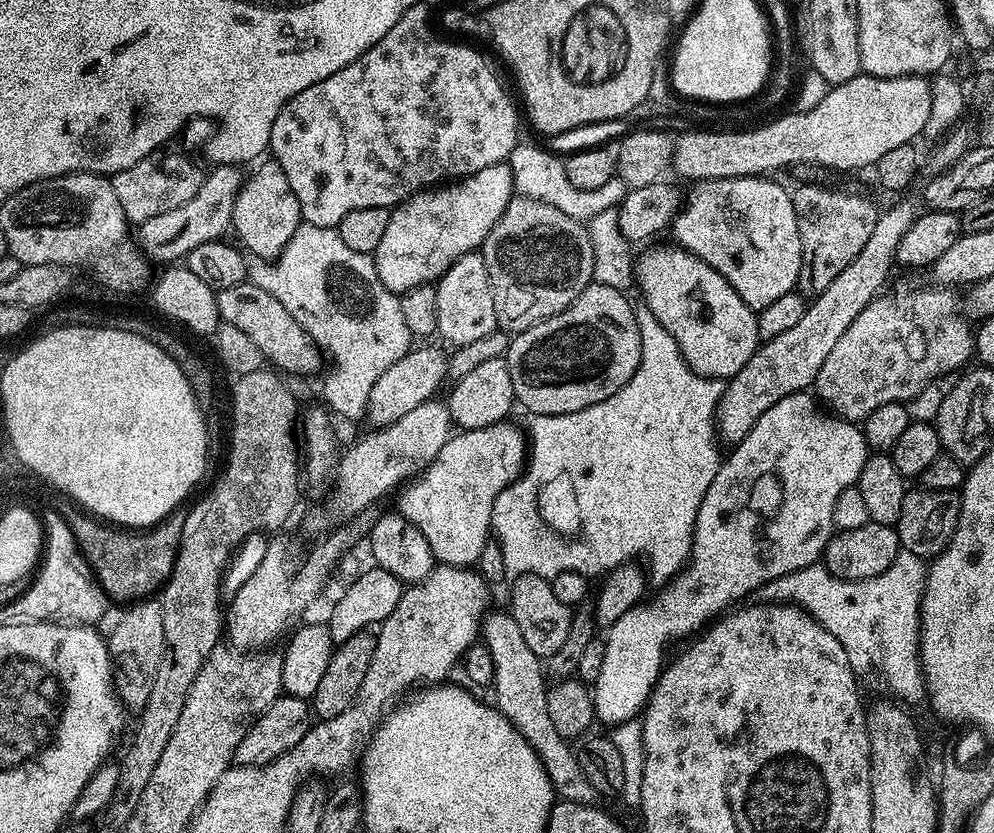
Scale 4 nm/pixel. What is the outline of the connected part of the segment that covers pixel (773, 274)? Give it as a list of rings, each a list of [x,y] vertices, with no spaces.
[[[739,176],[738,178],[722,178],[721,180],[701,180],[693,183],[692,188],[682,200],[682,207],[676,213],[676,219],[670,225],[670,233],[677,245],[681,248],[687,248],[689,252],[693,252],[698,258],[702,258],[702,262],[706,262],[710,266],[714,266],[714,270],[718,270],[718,274],[722,274],[722,278],[726,278],[726,282],[730,282],[730,286],[734,286],[736,293],[742,298],[742,302],[746,302],[754,310],[759,310],[770,306],[770,302],[782,298],[782,294],[793,291],[798,282],[798,274],[802,266],[802,242],[798,234],[798,218],[794,214],[794,202],[792,201],[792,192],[784,189],[782,185],[776,181],[776,178],[768,176]]]

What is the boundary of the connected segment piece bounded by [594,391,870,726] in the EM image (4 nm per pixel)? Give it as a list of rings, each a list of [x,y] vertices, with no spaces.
[[[807,391],[795,392],[786,398],[782,398],[782,402],[774,402],[774,406],[770,406],[770,410],[766,410],[762,414],[762,418],[758,418],[758,422],[754,422],[750,434],[746,434],[746,438],[742,438],[742,442],[735,445],[729,452],[732,453],[729,456],[727,453],[726,459],[720,465],[718,474],[714,474],[714,482],[710,482],[710,490],[706,490],[706,498],[702,498],[702,506],[698,506],[698,518],[694,526],[692,555],[688,557],[688,563],[684,571],[663,585],[662,590],[657,591],[660,593],[652,601],[649,599],[647,602],[641,602],[636,607],[626,610],[626,614],[622,614],[622,618],[618,618],[618,622],[614,622],[614,626],[607,629],[606,639],[604,640],[606,659],[602,666],[602,674],[598,674],[594,685],[596,719],[601,725],[603,723],[608,724],[607,726],[627,724],[635,721],[641,715],[649,697],[652,695],[652,689],[655,688],[656,681],[660,679],[662,669],[665,667],[664,651],[667,650],[668,643],[671,640],[680,640],[683,636],[690,635],[691,632],[697,631],[696,633],[699,633],[709,622],[715,621],[717,617],[727,613],[733,606],[747,601],[744,599],[751,592],[759,593],[764,585],[769,584],[772,580],[776,580],[780,576],[786,576],[789,572],[802,570],[806,566],[817,563],[823,557],[824,548],[832,541],[834,535],[835,502],[838,501],[838,496],[847,487],[855,485],[859,481],[862,474],[862,466],[868,461],[870,455],[870,449],[864,440],[863,431],[853,421],[841,420],[835,415],[829,414],[818,403],[817,397],[809,394]]]

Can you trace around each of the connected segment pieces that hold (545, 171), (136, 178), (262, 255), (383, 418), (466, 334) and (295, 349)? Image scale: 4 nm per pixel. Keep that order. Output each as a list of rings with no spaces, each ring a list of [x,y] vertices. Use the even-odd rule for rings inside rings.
[[[520,142],[511,153],[516,156],[516,168],[511,170],[511,176],[513,189],[517,195],[546,202],[547,205],[554,206],[556,210],[583,224],[604,210],[616,208],[624,200],[628,189],[627,185],[616,177],[605,185],[598,186],[598,190],[578,190],[566,175],[564,160],[544,146],[540,148],[534,144]]]
[[[168,151],[142,158],[142,162],[130,166],[130,170],[115,172],[110,178],[114,194],[118,194],[118,203],[121,204],[129,225],[139,226],[150,218],[158,218],[158,214],[167,214],[185,202],[190,202],[190,198],[194,198],[194,194],[198,194],[201,189],[205,169],[200,169],[190,157],[183,156],[180,152]]]
[[[274,162],[267,163],[256,166],[261,166],[261,168],[254,169],[252,176],[250,172],[245,179],[244,187],[240,189],[240,196],[234,202],[231,231],[236,232],[237,238],[235,237],[235,239],[256,260],[271,262],[282,254],[282,250],[288,245],[294,233],[298,231],[302,221],[298,198],[294,198],[294,190],[290,190],[290,182],[287,180],[282,166],[278,166]]]
[[[416,346],[405,356],[398,358],[398,362],[394,362],[394,366],[390,366],[390,370],[386,370],[386,374],[378,378],[378,382],[374,382],[374,390],[370,390],[367,423],[372,423],[373,429],[384,428],[388,424],[398,422],[398,418],[410,414],[410,410],[422,406],[422,402],[433,399],[437,395],[436,391],[448,380],[449,357],[449,353],[440,348]]]
[[[479,251],[467,252],[446,274],[435,281],[438,294],[439,339],[449,340],[449,345],[459,346],[466,342],[475,342],[477,338],[486,338],[486,334],[497,331],[494,294],[490,286],[490,274],[486,262]]]
[[[245,282],[219,289],[216,301],[221,321],[246,333],[257,344],[258,350],[262,350],[265,361],[273,369],[294,376],[314,377],[322,361],[320,347],[313,342],[310,334],[306,334],[306,330],[302,330],[302,326],[298,326],[298,322],[294,322],[294,318],[290,318],[286,306],[282,306],[274,294],[262,290],[257,284]]]

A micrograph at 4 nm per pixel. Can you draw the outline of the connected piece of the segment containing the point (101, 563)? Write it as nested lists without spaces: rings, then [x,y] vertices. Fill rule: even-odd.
[[[66,512],[70,530],[84,555],[84,561],[92,570],[105,596],[112,602],[139,602],[157,595],[167,584],[174,570],[174,562],[178,558],[178,550],[182,542],[182,526],[186,526],[188,514],[177,513],[160,532],[152,532],[152,536],[127,536],[125,532],[111,532],[77,516],[76,512]]]

